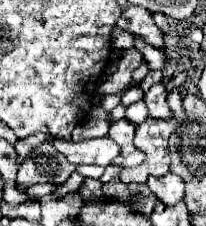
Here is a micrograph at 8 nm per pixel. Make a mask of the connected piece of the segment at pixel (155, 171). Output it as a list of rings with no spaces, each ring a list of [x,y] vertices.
[[[148,118],[142,126],[136,128],[134,146],[146,154],[144,162],[136,168],[124,168],[120,174],[122,182],[146,182],[148,176],[162,176],[168,172],[170,154],[168,154],[168,136],[172,134],[174,122]]]

